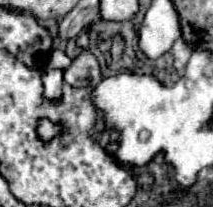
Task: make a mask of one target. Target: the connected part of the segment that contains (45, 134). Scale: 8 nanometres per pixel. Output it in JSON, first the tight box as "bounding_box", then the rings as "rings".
{"bounding_box":[37,118,67,142],"rings":[[[41,118],[37,122],[37,134],[39,134],[39,140],[43,142],[51,142],[51,138],[63,134],[63,130],[67,130],[63,124],[55,124],[49,118]]]}

